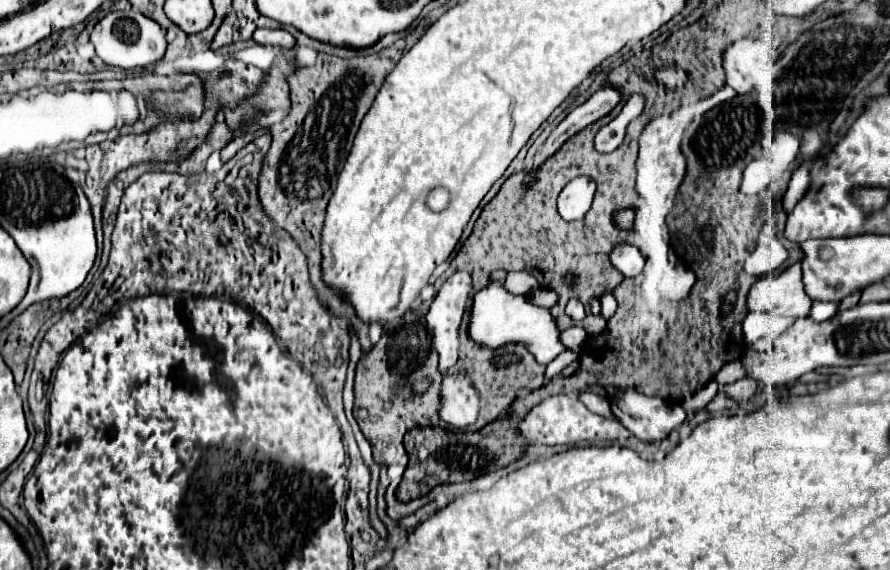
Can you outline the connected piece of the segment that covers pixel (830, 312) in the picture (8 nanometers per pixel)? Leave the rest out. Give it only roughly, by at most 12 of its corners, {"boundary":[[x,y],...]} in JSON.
{"boundary":[[813,302],[809,316],[829,320],[837,314],[837,302]]}

